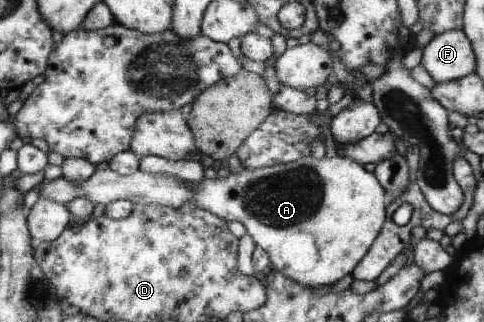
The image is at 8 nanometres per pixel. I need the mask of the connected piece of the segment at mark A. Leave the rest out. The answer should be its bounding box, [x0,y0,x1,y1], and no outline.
[37,154,387,287]

